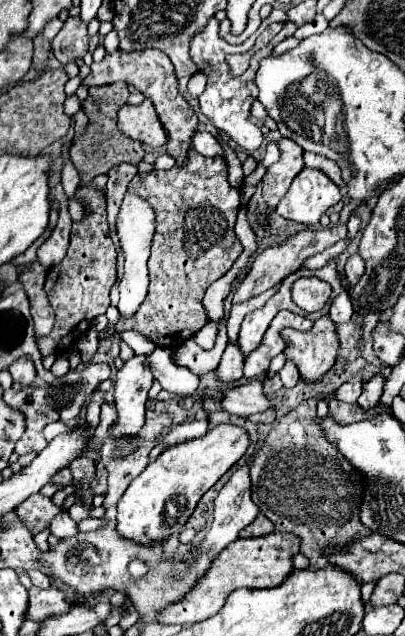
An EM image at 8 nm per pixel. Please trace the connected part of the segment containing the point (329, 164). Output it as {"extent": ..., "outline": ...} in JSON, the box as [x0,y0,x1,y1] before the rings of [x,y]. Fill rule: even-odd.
{"extent":[305,153,347,191],"outline":[[[305,153],[305,165],[307,167],[313,167],[313,169],[319,169],[323,171],[327,177],[331,177],[331,181],[341,187],[341,191],[347,191],[347,185],[343,185],[343,177],[341,177],[341,169],[339,165],[335,165],[335,161],[327,159],[327,157],[321,157],[321,155],[315,155],[315,153]]]}

